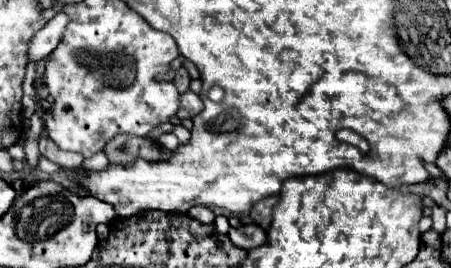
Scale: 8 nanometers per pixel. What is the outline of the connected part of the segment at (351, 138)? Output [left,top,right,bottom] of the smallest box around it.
[336,130,368,150]

